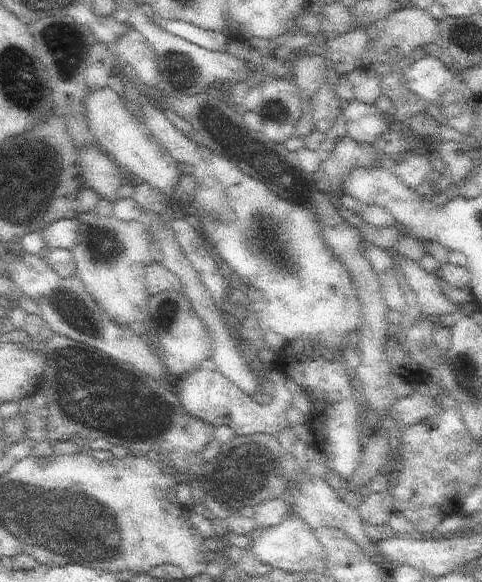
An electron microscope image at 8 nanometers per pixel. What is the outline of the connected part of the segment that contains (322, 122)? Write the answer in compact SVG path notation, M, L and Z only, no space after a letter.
M322 84L318 94L312 98L312 126L314 126L314 130L326 134L338 116L340 116L340 98L332 90L332 86Z

